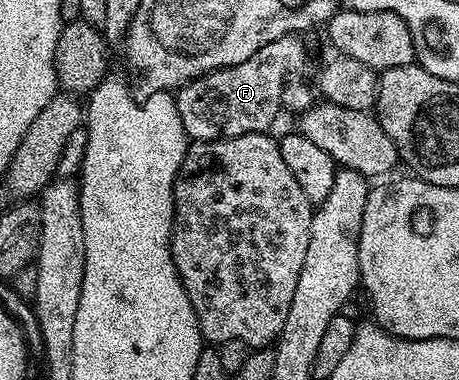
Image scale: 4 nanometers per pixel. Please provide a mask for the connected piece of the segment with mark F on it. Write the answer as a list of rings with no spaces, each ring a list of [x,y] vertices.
[[[297,35],[279,37],[254,52],[242,64],[212,70],[187,85],[179,87],[175,95],[176,107],[182,119],[183,130],[191,141],[213,142],[220,138],[237,138],[240,135],[261,134],[269,131],[278,112],[281,113],[282,92],[293,78],[304,76],[308,66],[308,50]]]

